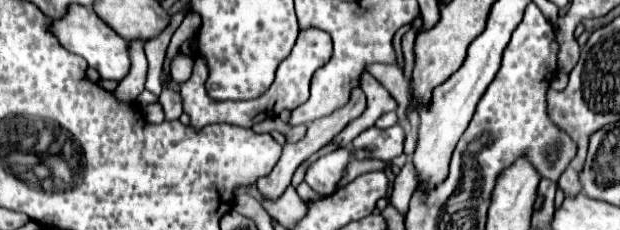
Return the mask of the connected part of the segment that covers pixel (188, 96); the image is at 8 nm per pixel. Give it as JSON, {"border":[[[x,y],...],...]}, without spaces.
{"border":[[[307,28],[303,32],[299,32],[299,38],[291,50],[291,54],[279,64],[277,68],[277,76],[275,82],[271,84],[271,88],[257,100],[249,100],[249,102],[217,102],[211,100],[205,92],[205,80],[207,80],[207,64],[205,60],[195,58],[195,66],[193,66],[193,76],[181,84],[181,96],[183,96],[183,110],[191,116],[191,126],[195,130],[201,130],[207,124],[233,124],[233,126],[241,126],[241,128],[251,128],[253,124],[277,116],[281,110],[295,110],[297,106],[301,106],[307,98],[309,98],[309,82],[311,76],[317,68],[321,68],[331,56],[331,40],[325,32],[317,30],[317,28]]]}

